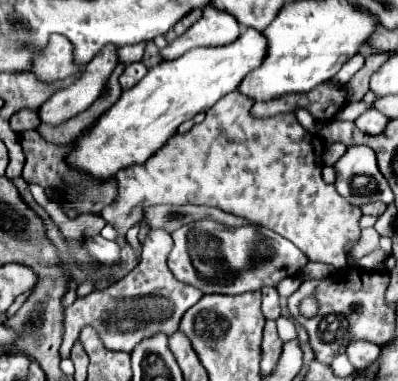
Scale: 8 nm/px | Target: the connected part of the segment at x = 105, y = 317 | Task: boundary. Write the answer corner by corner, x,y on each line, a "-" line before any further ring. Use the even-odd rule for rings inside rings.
152,228
142,244
140,264
130,274
106,286
104,290
100,288
84,298
78,298
72,306
68,306
64,310
64,338
60,346
60,356
62,358
70,356
70,348
80,338
80,330
84,326
92,326
108,350
128,354
134,350
134,346
138,346
146,338
152,338
156,334
172,336
178,330
184,312
202,298
202,290
172,278
166,266
166,256
170,250
172,250
170,232
162,228

